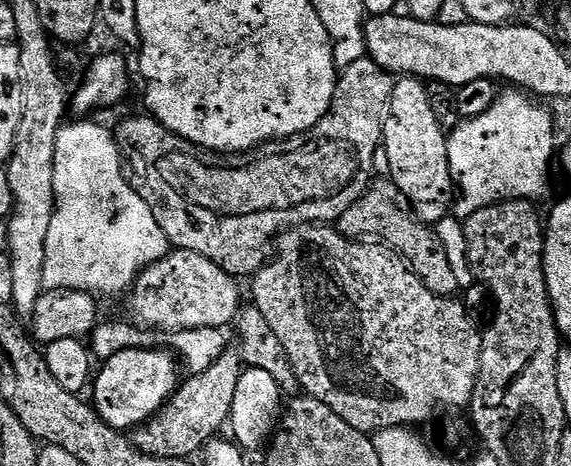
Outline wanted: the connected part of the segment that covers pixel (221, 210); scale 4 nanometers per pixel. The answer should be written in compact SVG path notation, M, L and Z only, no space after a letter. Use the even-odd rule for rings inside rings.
M361 58L357 62L353 62L353 66L342 69L335 85L335 101L331 104L331 109L325 114L325 118L321 118L321 122L317 122L317 126L313 126L308 132L287 136L284 140L271 140L268 144L260 144L257 148L250 148L248 152L224 154L198 148L196 144L191 144L185 138L173 134L161 121L150 114L142 114L143 116L135 116L132 120L125 121L119 129L117 127L114 129L113 135L119 146L119 155L123 158L127 178L131 181L131 189L141 198L145 198L145 206L149 206L149 210L153 210L153 218L157 218L157 226L161 226L161 230L165 230L168 245L180 252L201 254L201 258L209 258L209 262L221 266L230 276L251 278L256 272L262 270L264 264L268 263L273 252L273 245L283 233L302 224L327 226L332 222L338 222L345 214L345 210L349 210L349 206L353 206L353 202L357 202L357 198L361 198L367 191L373 179L371 171L375 168L375 155L378 157L381 152L383 127L389 114L395 81L396 77L381 66L377 66L374 58Z

